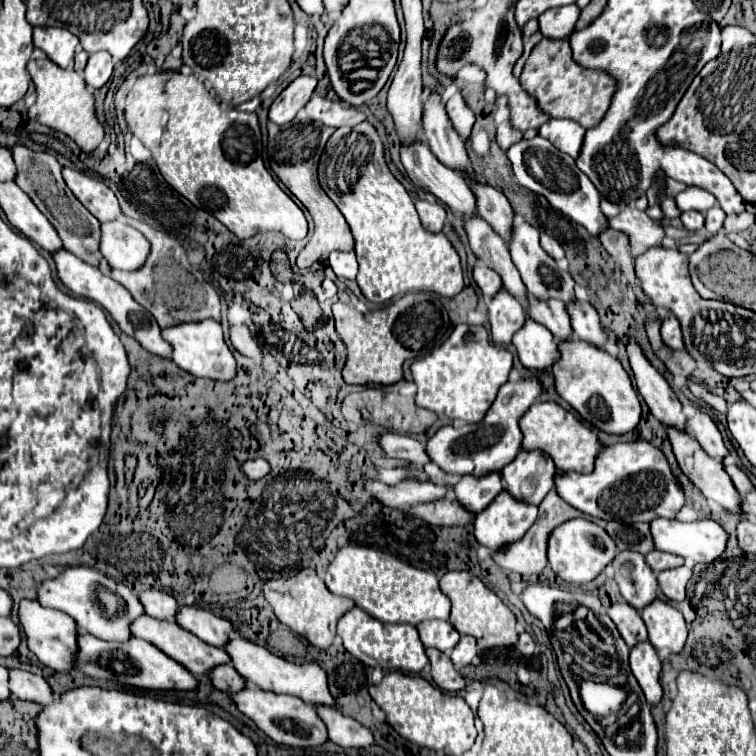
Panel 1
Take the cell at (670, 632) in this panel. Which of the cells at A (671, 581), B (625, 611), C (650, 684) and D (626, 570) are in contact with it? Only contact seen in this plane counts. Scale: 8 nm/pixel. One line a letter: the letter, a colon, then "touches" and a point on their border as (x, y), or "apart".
A: touches (667, 599)
B: touches (645, 625)
C: touches (652, 645)
D: touches (649, 603)

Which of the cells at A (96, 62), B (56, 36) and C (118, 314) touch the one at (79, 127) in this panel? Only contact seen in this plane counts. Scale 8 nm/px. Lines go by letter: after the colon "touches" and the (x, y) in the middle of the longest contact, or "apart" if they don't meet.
A: touches (86, 85)
B: touches (57, 64)
C: apart

